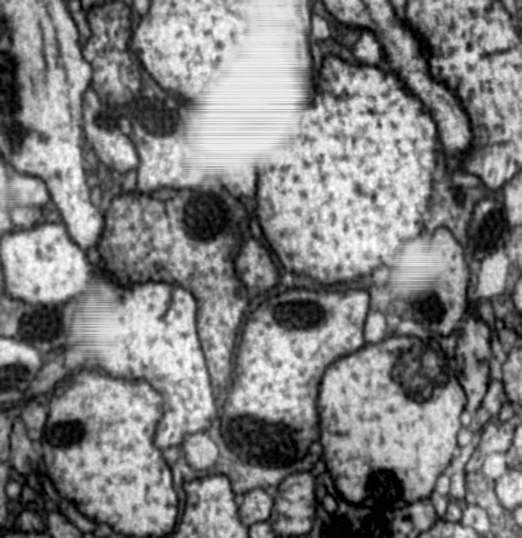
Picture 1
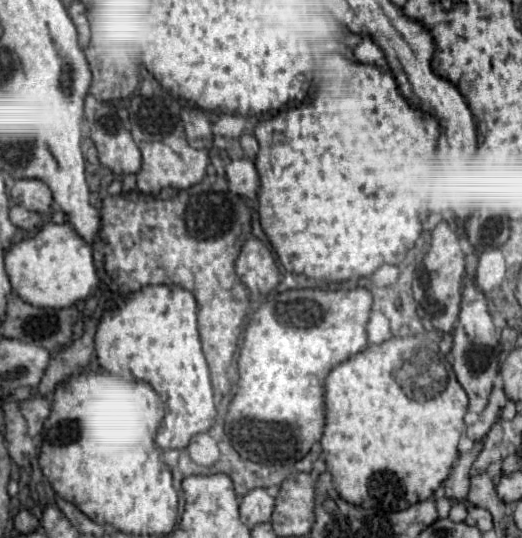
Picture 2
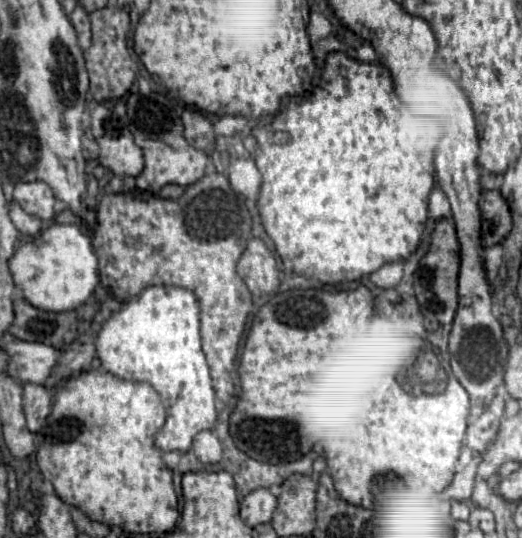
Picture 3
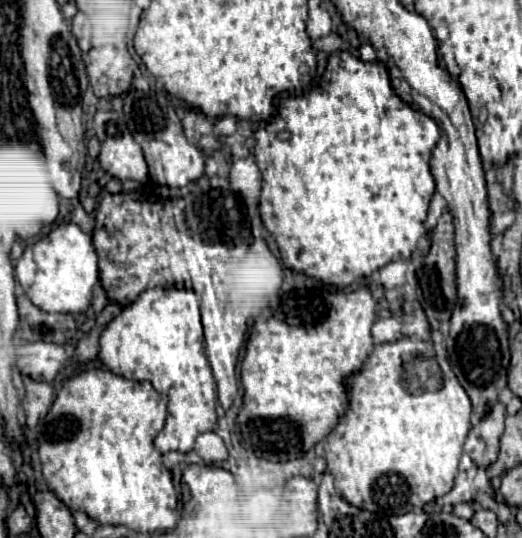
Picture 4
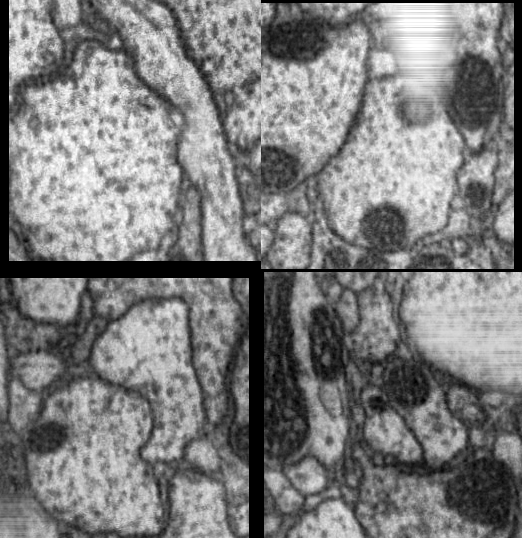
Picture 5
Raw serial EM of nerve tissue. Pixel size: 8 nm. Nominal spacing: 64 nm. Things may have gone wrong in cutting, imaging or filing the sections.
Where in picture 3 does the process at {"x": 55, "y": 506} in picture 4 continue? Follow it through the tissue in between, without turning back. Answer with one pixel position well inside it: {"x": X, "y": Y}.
{"x": 56, "y": 526}

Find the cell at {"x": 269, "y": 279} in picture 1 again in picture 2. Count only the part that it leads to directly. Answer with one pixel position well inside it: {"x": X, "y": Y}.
{"x": 256, "y": 266}

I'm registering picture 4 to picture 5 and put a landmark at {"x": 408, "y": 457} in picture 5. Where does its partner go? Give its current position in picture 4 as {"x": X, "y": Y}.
{"x": 144, "y": 185}

